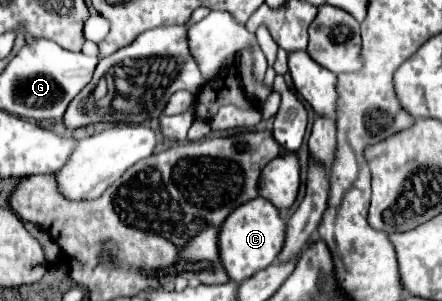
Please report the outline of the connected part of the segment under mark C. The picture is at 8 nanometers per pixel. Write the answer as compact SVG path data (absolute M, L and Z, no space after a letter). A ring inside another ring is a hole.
M260 196L250 200L248 204L240 204L236 212L230 212L228 220L224 220L220 228L220 240L218 240L220 260L230 280L242 282L254 276L258 270L272 264L284 244L284 234L286 234L286 224L280 218L280 212Z

